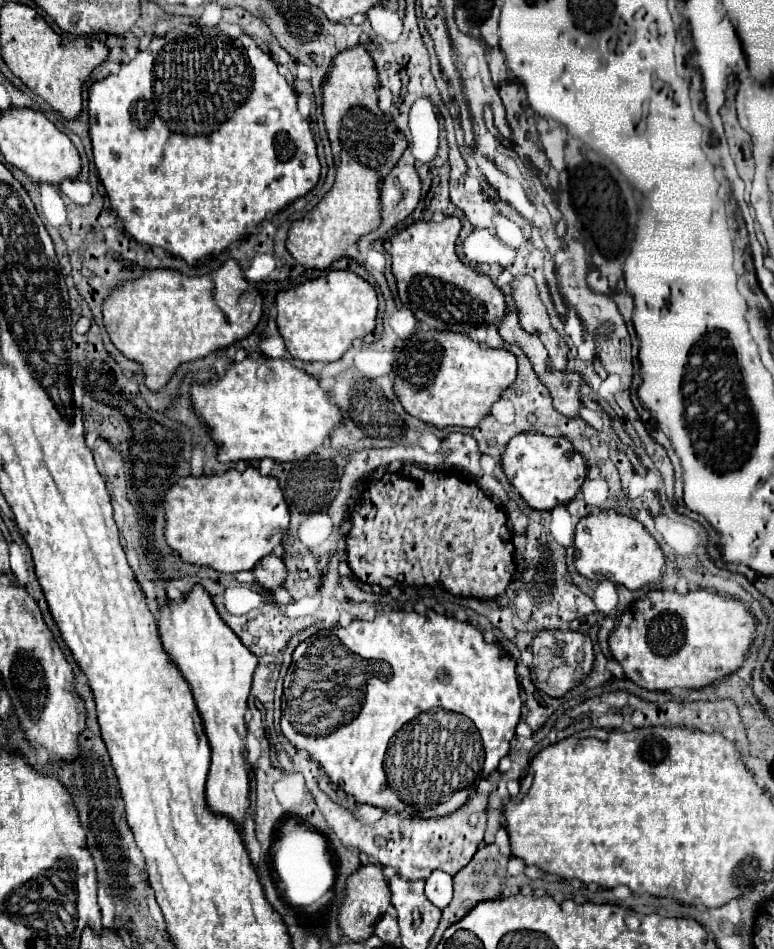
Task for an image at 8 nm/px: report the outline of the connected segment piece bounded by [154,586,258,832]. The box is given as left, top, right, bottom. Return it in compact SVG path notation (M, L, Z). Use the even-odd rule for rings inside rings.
M196 586L192 592L188 592L180 604L174 604L168 600L168 604L164 608L154 610L154 618L158 622L158 632L160 632L160 640L164 644L164 652L168 652L168 656L172 656L172 662L176 664L176 668L180 668L180 674L184 676L184 680L188 682L188 686L192 690L194 702L196 702L198 712L202 716L204 734L210 744L212 758L210 758L210 770L208 770L208 780L206 780L208 810L234 820L242 832L244 820L246 820L246 814L250 808L250 778L248 778L248 764L246 764L248 752L244 746L248 730L246 730L246 722L244 722L244 712L246 712L246 700L248 700L248 692L250 692L250 684L252 684L252 674L258 666L258 658L222 622L222 618L218 616L214 604L212 604L212 598L208 596L208 592L204 592L202 586Z

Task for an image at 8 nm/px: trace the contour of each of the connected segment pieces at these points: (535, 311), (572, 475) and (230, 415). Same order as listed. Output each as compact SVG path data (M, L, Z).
M526 274L514 276L514 280L512 280L512 298L514 298L516 308L518 308L520 326L526 332L538 336L542 340L542 344L546 346L546 350L548 350L552 366L556 370L564 370L568 348L566 348L566 342L550 326L546 306L538 298L538 288L536 288L534 280Z
M534 432L518 434L504 446L502 470L514 490L534 510L552 510L558 504L568 504L586 478L586 462L574 450L570 440L562 436L548 438L544 434Z
M244 358L242 362L232 362L226 374L216 382L190 384L190 402L194 412L202 418L202 424L210 430L210 438L216 444L218 462L238 462L238 460L262 460L272 458L276 462L292 462L310 456L318 446L322 446L340 422L340 410L330 400L330 396L320 388L318 380L308 376L304 370L290 364L290 360Z

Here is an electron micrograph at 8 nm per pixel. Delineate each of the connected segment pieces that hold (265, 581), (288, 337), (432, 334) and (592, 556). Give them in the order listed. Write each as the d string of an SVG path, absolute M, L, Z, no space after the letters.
M264 556L264 560L260 560L260 564L256 564L256 568L252 568L252 572L256 576L256 582L266 590L282 586L282 582L286 578L284 562L276 556Z
M330 270L326 276L308 280L276 294L276 324L292 358L304 362L334 362L350 348L350 342L374 330L378 296L374 286L350 270Z
M418 330L396 348L394 392L410 416L434 424L436 428L474 428L514 382L518 360L512 352L484 348L466 334Z
M614 510L590 512L576 524L574 538L574 566L590 580L612 580L628 590L640 590L648 582L658 582L662 576L664 554L658 542L648 534L648 530L632 516L618 514Z

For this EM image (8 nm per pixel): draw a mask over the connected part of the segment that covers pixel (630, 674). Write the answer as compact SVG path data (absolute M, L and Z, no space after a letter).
M652 590L644 598L634 600L632 606L622 612L618 626L608 636L608 646L612 656L620 662L624 676L646 690L704 688L714 680L732 674L744 664L746 652L752 644L754 628L754 616L740 600L718 596L716 592L708 590L692 590L688 594Z

